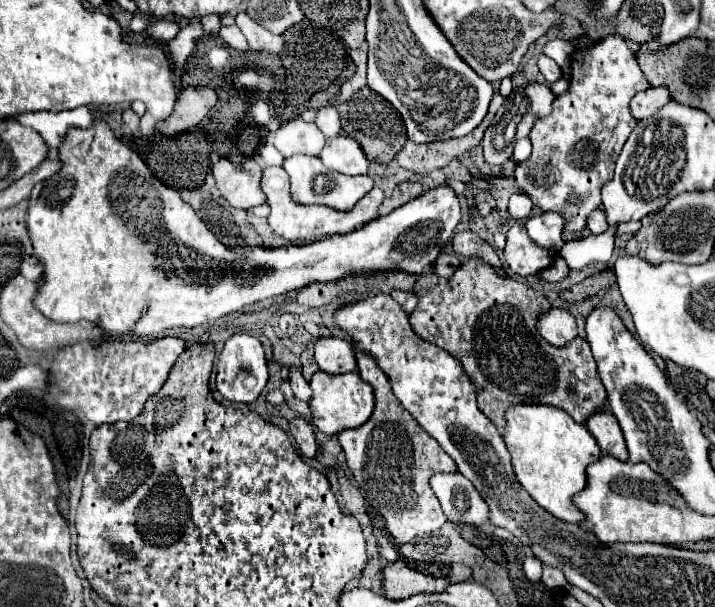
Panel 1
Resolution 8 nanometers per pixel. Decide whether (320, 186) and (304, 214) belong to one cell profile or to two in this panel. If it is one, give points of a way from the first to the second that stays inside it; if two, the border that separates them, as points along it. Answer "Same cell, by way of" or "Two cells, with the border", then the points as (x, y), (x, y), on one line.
Two cells, with the border (282, 166), (290, 179), (291, 197), (297, 203), (328, 205), (339, 211), (350, 211), (363, 197), (367, 196), (367, 193), (371, 192), (374, 186)

